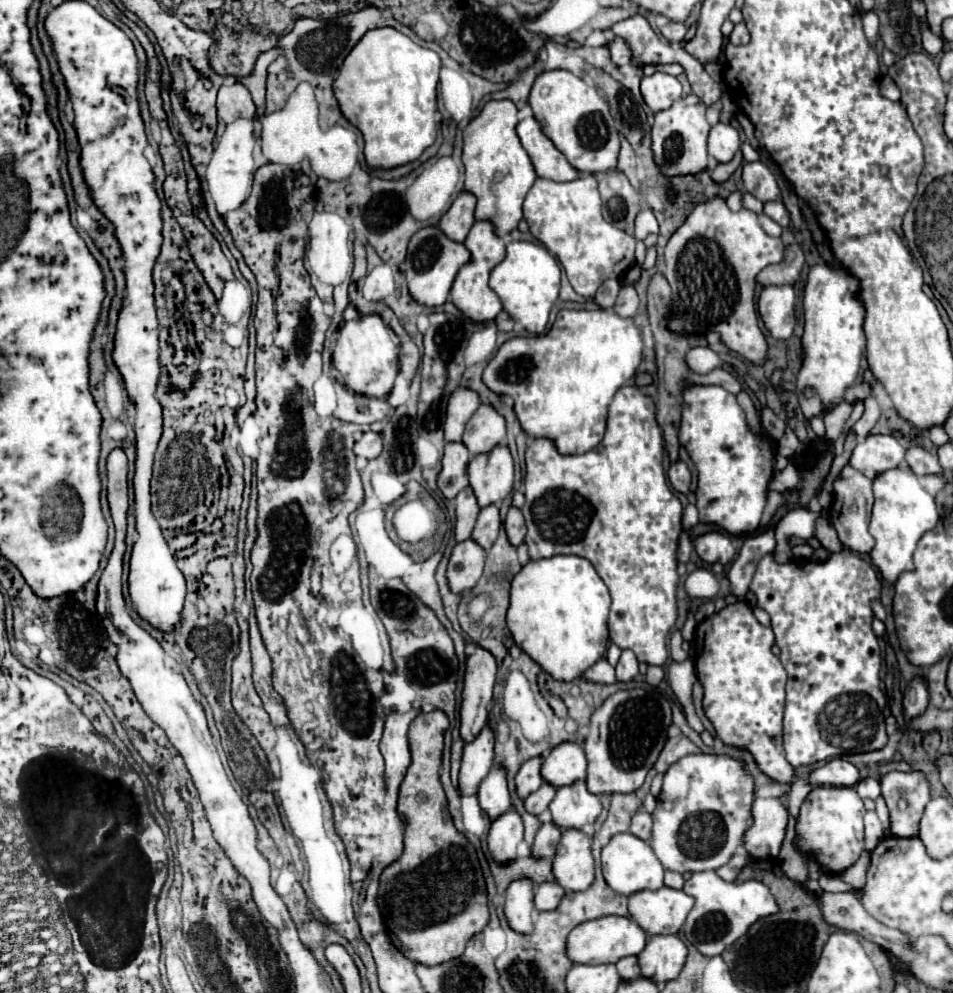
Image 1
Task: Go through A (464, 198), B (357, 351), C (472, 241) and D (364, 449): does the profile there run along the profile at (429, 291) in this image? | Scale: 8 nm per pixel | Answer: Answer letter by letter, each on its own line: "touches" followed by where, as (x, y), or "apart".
A: touches (445, 235)
B: apart
C: touches (459, 269)
D: apart

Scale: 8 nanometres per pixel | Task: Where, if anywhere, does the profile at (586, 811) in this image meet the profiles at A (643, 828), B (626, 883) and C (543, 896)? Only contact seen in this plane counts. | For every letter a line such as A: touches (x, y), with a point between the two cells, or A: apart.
A: apart
B: apart
C: apart

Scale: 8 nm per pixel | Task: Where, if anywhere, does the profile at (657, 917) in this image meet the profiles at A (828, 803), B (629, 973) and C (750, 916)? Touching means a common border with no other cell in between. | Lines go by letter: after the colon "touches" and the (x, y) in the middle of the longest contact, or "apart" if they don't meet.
A: apart
B: apart
C: touches (691, 907)

